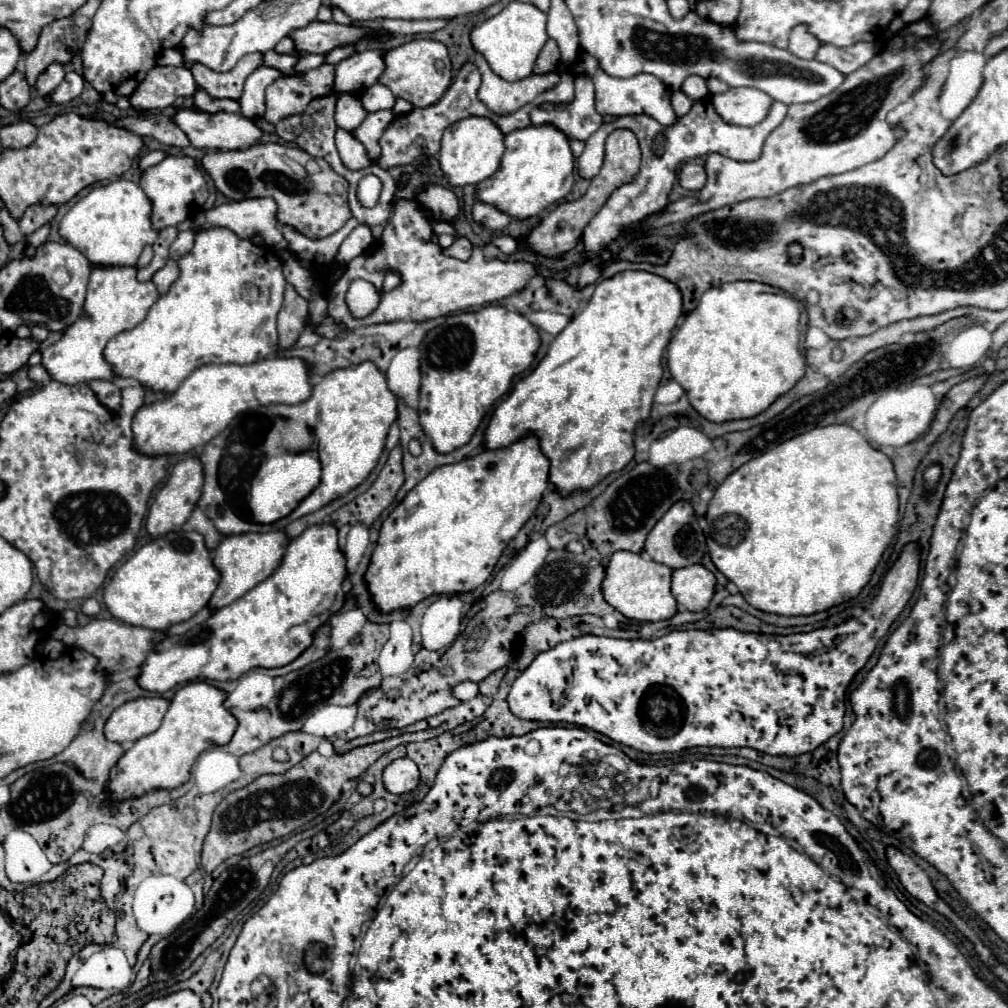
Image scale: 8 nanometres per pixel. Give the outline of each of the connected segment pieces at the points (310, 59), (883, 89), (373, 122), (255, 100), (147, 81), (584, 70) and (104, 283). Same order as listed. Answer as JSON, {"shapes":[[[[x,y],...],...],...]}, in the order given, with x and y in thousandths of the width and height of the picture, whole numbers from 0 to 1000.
{"shapes":[[[[300,55],[296,61],[294,61],[294,64],[292,64],[292,70],[294,72],[302,72],[302,70],[306,70],[306,68],[313,68],[313,66],[317,66],[321,63],[321,55]]],[[[885,49],[885,53],[877,53],[877,57],[869,55],[861,64],[843,72],[823,94],[806,102],[784,104],[780,118],[760,136],[752,160],[730,160],[712,152],[702,154],[698,164],[702,178],[692,193],[677,195],[659,209],[643,213],[637,217],[637,227],[649,229],[738,197],[766,195],[782,186],[839,172],[877,156],[897,134],[897,130],[879,122],[879,112],[899,100],[913,86],[913,80],[917,80],[917,68],[907,51]]],[[[373,110],[373,112],[365,112],[365,116],[359,120],[359,124],[351,130],[351,136],[363,146],[367,158],[375,158],[377,156],[377,136],[381,134],[381,130],[385,128],[385,124],[389,122],[391,112],[389,110]]],[[[260,64],[246,74],[246,78],[242,82],[240,96],[238,96],[238,106],[240,106],[238,112],[242,116],[248,116],[248,118],[260,118],[262,116],[262,110],[264,110],[262,108],[262,90],[278,74],[280,74],[280,70],[266,66],[266,64]]],[[[151,66],[137,88],[129,94],[131,106],[137,110],[165,108],[177,96],[188,96],[194,92],[194,80],[187,66]]],[[[581,51],[573,53],[573,59],[567,63],[565,70],[567,70],[567,74],[581,74],[587,78],[587,82],[591,86],[591,108],[595,114],[615,116],[615,114],[627,114],[627,112],[643,112],[645,116],[651,116],[651,120],[655,120],[657,124],[667,124],[667,120],[671,120],[669,108],[665,104],[665,88],[649,74],[635,72],[635,74],[623,76],[623,78],[605,76],[595,68],[593,61],[587,55],[583,55]]],[[[97,265],[97,267],[91,267],[89,271],[89,283],[87,283],[87,293],[85,293],[85,301],[83,301],[83,307],[85,307],[85,313],[79,314],[79,318],[75,318],[75,322],[69,322],[62,336],[56,338],[54,342],[46,344],[42,348],[42,364],[46,366],[46,370],[50,372],[50,376],[58,378],[58,380],[63,380],[63,382],[75,382],[75,380],[85,380],[85,378],[91,378],[91,376],[113,376],[113,370],[111,370],[111,364],[103,358],[103,344],[105,340],[115,334],[117,330],[121,328],[127,328],[127,326],[133,326],[139,318],[143,318],[147,307],[157,299],[157,287],[151,279],[145,279],[145,281],[139,281],[135,277],[135,265]]]]}

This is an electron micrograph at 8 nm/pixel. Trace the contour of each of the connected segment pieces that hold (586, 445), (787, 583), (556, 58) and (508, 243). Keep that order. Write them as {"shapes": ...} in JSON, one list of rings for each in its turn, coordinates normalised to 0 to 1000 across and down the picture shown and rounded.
{"shapes":[[[[615,269],[611,271],[609,275],[605,277],[599,277],[591,283],[591,289],[587,293],[587,297],[583,299],[581,307],[577,311],[573,311],[552,334],[550,338],[546,340],[546,346],[542,350],[542,354],[532,362],[532,366],[526,368],[526,372],[518,374],[510,386],[506,388],[506,392],[494,400],[488,416],[486,416],[486,422],[484,422],[484,428],[482,428],[482,441],[484,445],[494,445],[494,443],[502,443],[510,438],[514,438],[516,434],[520,434],[524,428],[528,428],[536,439],[538,439],[538,449],[546,455],[548,463],[546,463],[546,477],[552,481],[552,485],[556,485],[556,489],[567,489],[567,487],[573,487],[573,485],[585,485],[589,483],[591,479],[595,479],[603,469],[609,469],[609,467],[617,467],[629,453],[629,426],[631,426],[631,420],[633,418],[639,418],[643,412],[645,412],[645,404],[647,404],[647,398],[649,398],[649,390],[653,386],[653,380],[657,376],[657,354],[659,354],[659,348],[661,348],[661,342],[667,334],[667,328],[671,326],[673,318],[677,314],[677,291],[673,287],[673,283],[669,283],[667,279],[655,275],[655,273],[649,273],[649,271],[643,271],[643,269]]],[[[829,421],[821,424],[810,424],[802,430],[790,432],[778,439],[774,439],[768,445],[762,445],[752,451],[750,455],[738,459],[734,465],[730,465],[726,471],[718,475],[716,481],[712,481],[700,509],[700,521],[698,521],[698,531],[700,531],[700,541],[706,553],[706,559],[710,561],[712,566],[716,566],[726,578],[732,580],[734,588],[738,594],[754,606],[760,608],[770,608],[770,610],[806,610],[819,606],[823,602],[840,597],[841,594],[849,592],[855,582],[863,576],[867,564],[871,563],[875,549],[883,541],[889,527],[891,519],[891,489],[889,489],[889,471],[887,471],[887,461],[885,457],[871,445],[867,445],[847,424],[843,422]]],[[[544,39],[530,63],[528,72],[546,72],[546,70],[554,70],[554,68],[556,68],[556,49],[554,49],[552,41]]],[[[494,235],[494,237],[490,239],[490,243],[496,245],[500,251],[506,253],[506,251],[512,251],[512,249],[514,249],[514,243],[516,243],[516,241],[514,241],[510,235]]]]}

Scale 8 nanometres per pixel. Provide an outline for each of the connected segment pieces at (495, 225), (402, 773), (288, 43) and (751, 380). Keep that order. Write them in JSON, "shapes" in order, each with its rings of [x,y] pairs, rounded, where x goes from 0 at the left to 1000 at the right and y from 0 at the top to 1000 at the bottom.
{"shapes":[[[[472,201],[468,205],[468,215],[480,227],[486,227],[486,229],[496,229],[496,227],[504,225],[504,221],[506,221],[506,215],[504,213],[496,211],[494,207],[490,207],[488,203],[482,203],[482,201]]],[[[393,753],[389,755],[383,763],[381,763],[381,781],[387,787],[407,787],[415,781],[417,775],[417,767],[411,755],[407,753]]],[[[282,37],[282,39],[274,45],[274,53],[278,53],[278,55],[294,55],[294,57],[300,55],[300,53],[294,49],[290,37]]],[[[748,279],[706,285],[669,330],[661,350],[663,366],[679,384],[685,402],[702,418],[750,414],[798,374],[800,358],[792,348],[792,316],[790,297],[752,291]]]]}

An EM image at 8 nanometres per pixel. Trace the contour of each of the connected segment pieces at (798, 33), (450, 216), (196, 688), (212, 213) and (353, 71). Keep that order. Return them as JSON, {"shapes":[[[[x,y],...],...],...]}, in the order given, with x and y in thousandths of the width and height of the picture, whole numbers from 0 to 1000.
{"shapes":[[[[792,25],[786,31],[782,51],[792,55],[794,59],[808,59],[812,47],[813,47],[813,41],[810,41],[810,37],[806,37],[806,33],[802,33],[802,29],[798,29],[798,25]]],[[[425,184],[425,188],[415,193],[415,199],[421,207],[429,209],[431,217],[450,219],[450,215],[456,209],[452,193],[440,186],[433,186],[433,184]]],[[[190,676],[179,682],[169,695],[157,725],[137,733],[133,741],[119,751],[109,767],[107,787],[111,787],[111,791],[137,791],[151,783],[175,783],[183,779],[194,751],[210,739],[228,737],[236,721],[234,711],[222,701],[222,695],[224,688],[204,676]]],[[[252,195],[252,197],[242,197],[242,199],[230,199],[230,201],[210,205],[210,207],[196,209],[187,219],[177,223],[176,227],[179,227],[179,229],[204,229],[204,227],[210,227],[210,225],[226,225],[240,237],[250,237],[252,233],[256,233],[266,245],[284,247],[284,239],[280,235],[278,221],[274,217],[274,207],[276,207],[276,203],[268,195]]],[[[359,51],[343,57],[333,64],[331,70],[331,92],[361,92],[361,86],[369,86],[377,72],[381,70],[381,61],[379,61],[379,51]]]]}

